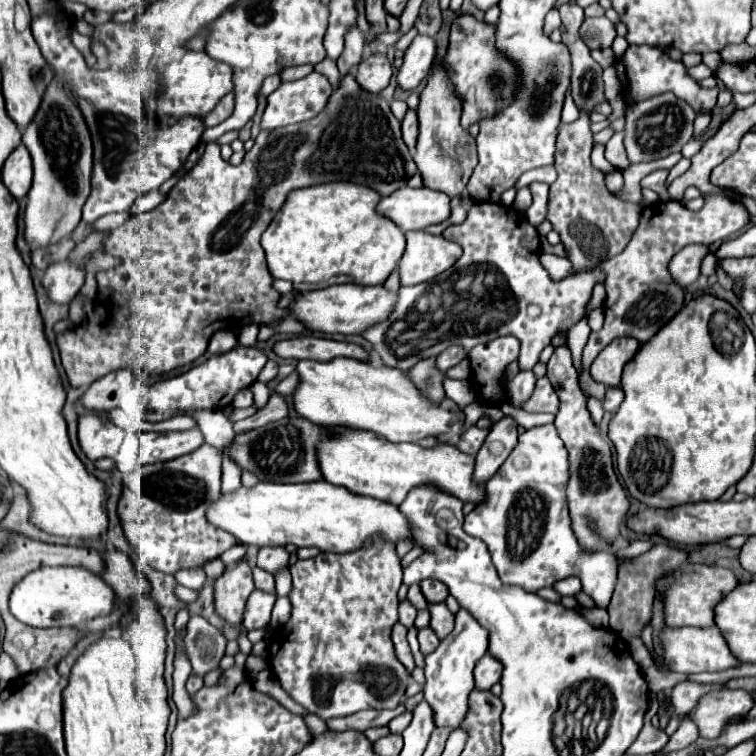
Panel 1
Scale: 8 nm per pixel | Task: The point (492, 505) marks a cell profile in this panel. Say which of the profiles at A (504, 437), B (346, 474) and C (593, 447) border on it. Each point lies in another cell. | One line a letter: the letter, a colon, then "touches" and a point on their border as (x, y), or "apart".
A: touches (504, 460)
B: touches (485, 495)
C: touches (566, 496)

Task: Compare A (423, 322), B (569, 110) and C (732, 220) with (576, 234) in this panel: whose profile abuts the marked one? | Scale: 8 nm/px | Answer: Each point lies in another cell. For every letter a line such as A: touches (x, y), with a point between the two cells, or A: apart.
A: touches (586, 270)
B: touches (571, 122)
C: touches (627, 243)

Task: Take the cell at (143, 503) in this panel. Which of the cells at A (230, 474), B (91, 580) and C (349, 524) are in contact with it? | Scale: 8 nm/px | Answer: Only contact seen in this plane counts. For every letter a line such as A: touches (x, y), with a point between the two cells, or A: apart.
A: touches (221, 471)
B: apart
C: touches (215, 525)

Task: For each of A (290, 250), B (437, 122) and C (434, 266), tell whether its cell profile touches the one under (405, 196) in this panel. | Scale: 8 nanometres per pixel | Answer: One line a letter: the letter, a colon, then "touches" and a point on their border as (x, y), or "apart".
A: touches (387, 216)
B: touches (438, 190)
C: touches (415, 229)

